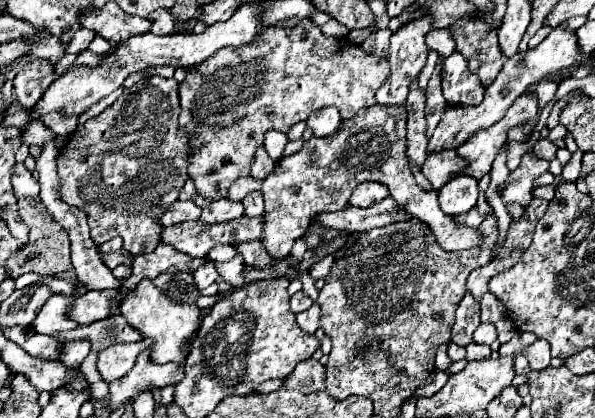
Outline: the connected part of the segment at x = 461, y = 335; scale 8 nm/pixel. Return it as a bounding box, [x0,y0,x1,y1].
[451,292,479,346]

